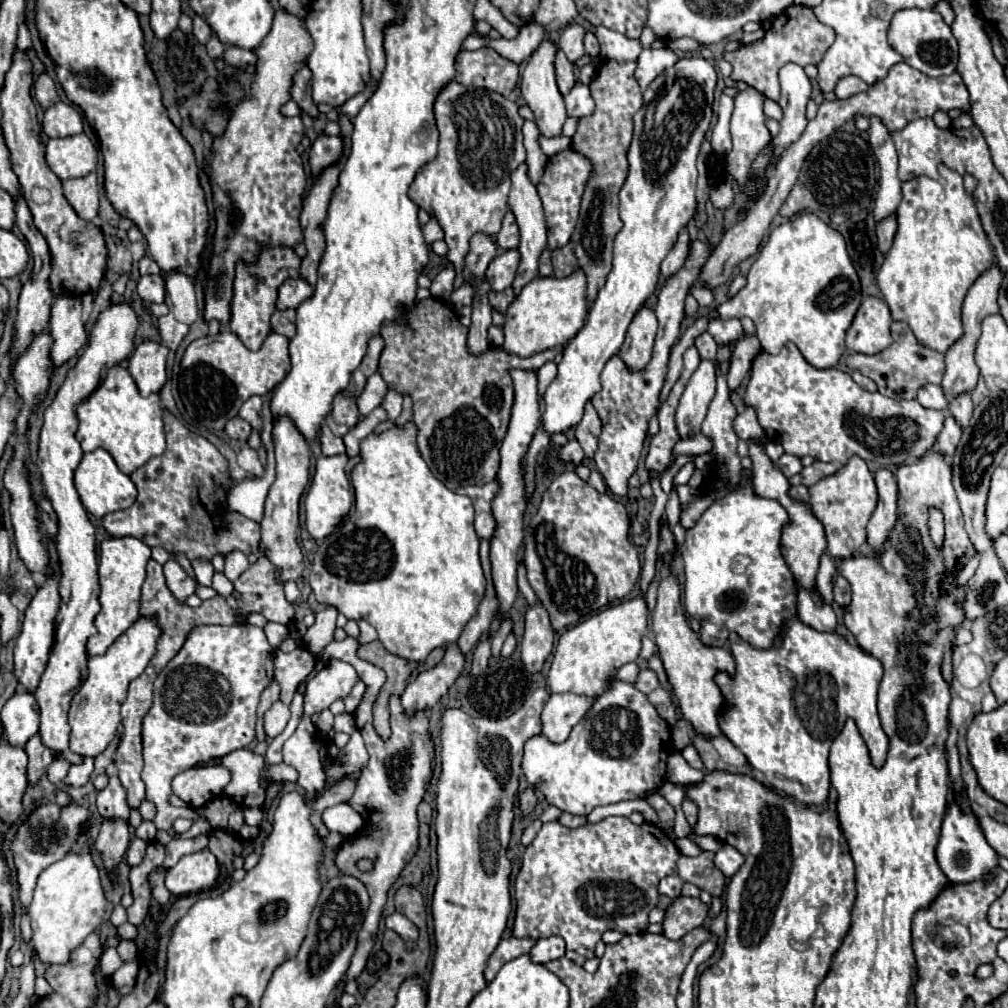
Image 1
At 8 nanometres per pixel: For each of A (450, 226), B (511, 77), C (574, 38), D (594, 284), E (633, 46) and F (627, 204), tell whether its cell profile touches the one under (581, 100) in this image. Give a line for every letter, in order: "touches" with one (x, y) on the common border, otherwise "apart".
A: apart
B: apart
C: apart
D: touches (593, 100)
E: apart
F: apart

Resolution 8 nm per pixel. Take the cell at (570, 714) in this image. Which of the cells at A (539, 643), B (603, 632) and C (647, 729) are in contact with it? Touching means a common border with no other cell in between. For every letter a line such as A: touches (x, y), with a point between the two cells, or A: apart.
A: apart
B: touches (573, 694)
C: touches (569, 733)

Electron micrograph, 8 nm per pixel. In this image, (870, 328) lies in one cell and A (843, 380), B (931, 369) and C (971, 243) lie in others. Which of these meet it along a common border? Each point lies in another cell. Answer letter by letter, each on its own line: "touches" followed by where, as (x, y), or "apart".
A: apart
B: touches (881, 349)
C: touches (888, 307)

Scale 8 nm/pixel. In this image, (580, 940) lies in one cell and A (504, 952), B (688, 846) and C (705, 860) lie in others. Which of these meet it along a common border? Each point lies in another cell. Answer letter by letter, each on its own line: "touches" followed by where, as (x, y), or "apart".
A: touches (523, 937)
B: touches (677, 847)
C: touches (676, 863)

